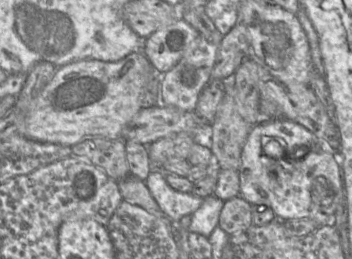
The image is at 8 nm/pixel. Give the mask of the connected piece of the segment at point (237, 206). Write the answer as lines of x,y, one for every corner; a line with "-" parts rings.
240,195
224,201
219,226
229,235
236,235
253,224
252,205

